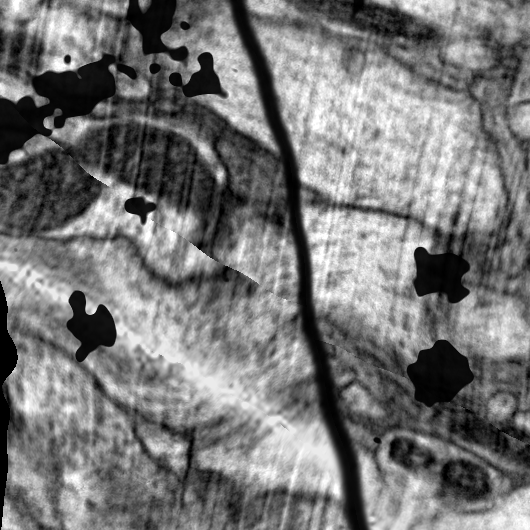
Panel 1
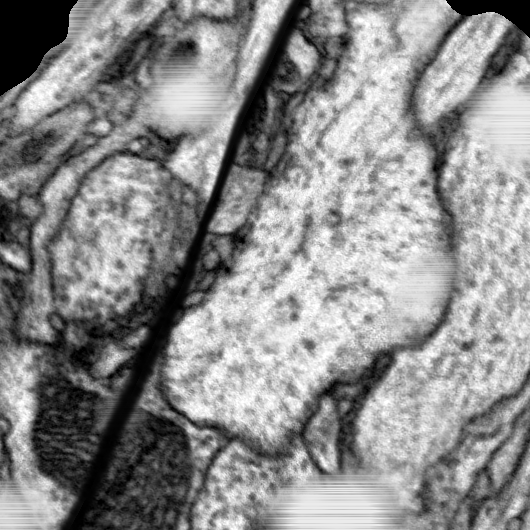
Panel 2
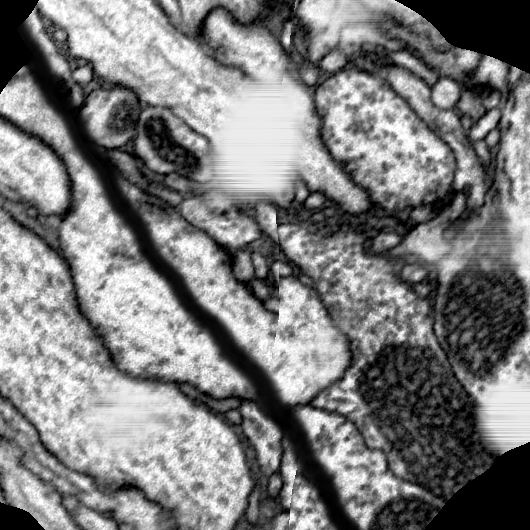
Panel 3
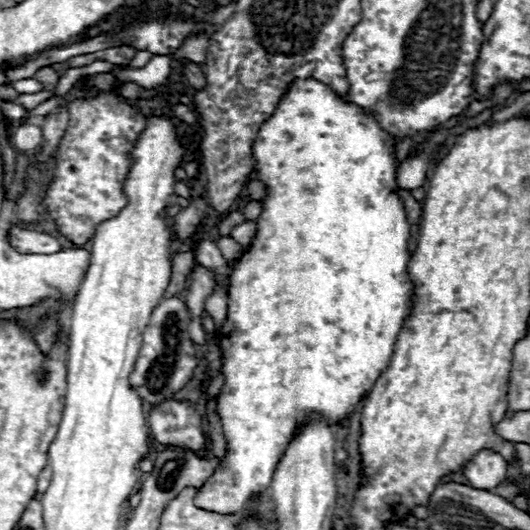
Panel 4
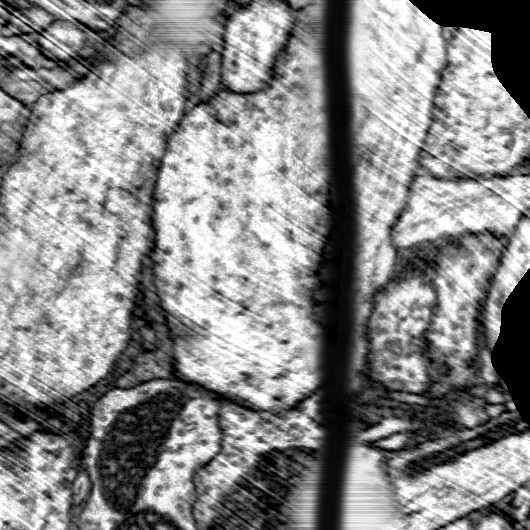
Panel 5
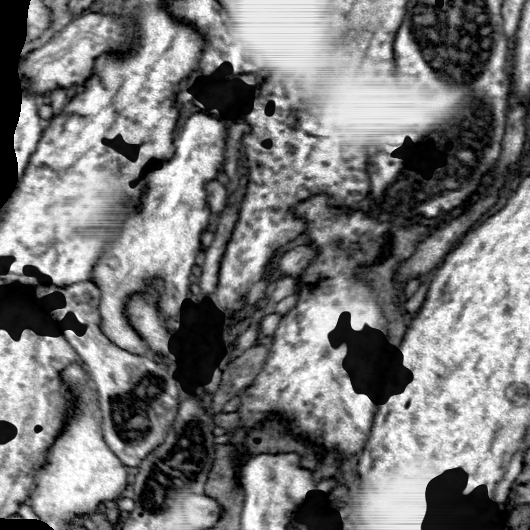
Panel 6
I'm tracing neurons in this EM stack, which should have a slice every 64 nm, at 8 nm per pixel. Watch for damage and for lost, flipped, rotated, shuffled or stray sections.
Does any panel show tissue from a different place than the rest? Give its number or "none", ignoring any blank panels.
none

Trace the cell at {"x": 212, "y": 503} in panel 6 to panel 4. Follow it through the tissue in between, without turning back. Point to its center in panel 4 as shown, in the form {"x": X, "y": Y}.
{"x": 172, "y": 422}

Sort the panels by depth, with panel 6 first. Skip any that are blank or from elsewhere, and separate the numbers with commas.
6, 1, 5, 4, 3, 2

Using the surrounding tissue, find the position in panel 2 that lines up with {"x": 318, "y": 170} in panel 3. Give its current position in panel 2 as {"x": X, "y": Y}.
{"x": 178, "y": 238}

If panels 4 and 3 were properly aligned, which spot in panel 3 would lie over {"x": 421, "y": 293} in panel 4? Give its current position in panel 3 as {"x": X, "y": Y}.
{"x": 132, "y": 374}

